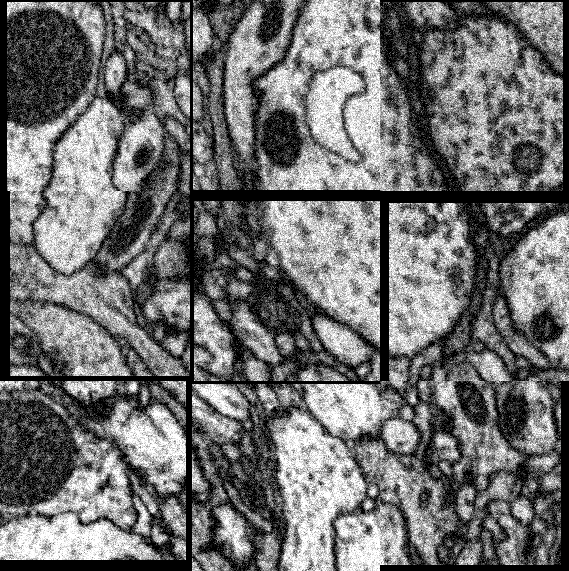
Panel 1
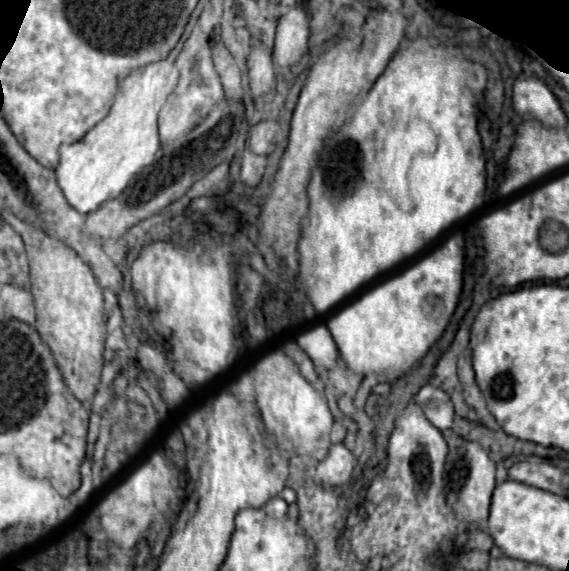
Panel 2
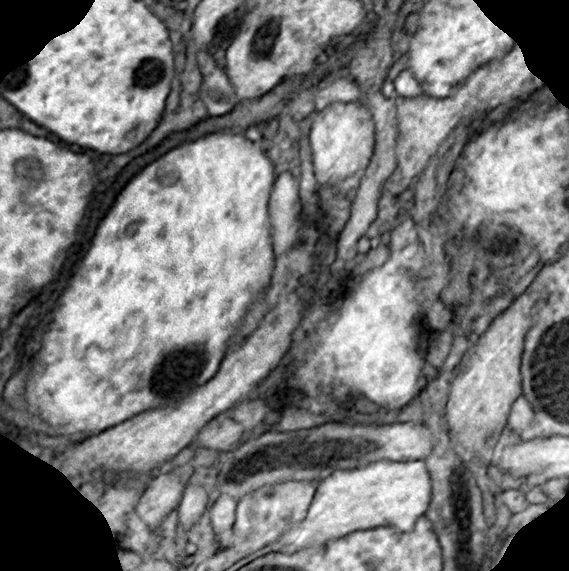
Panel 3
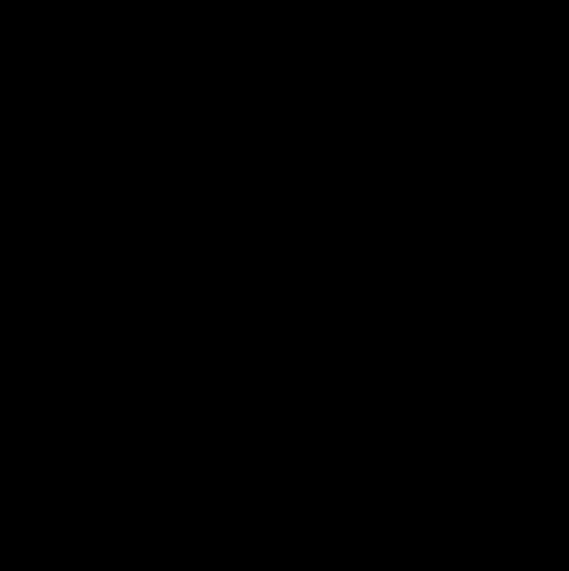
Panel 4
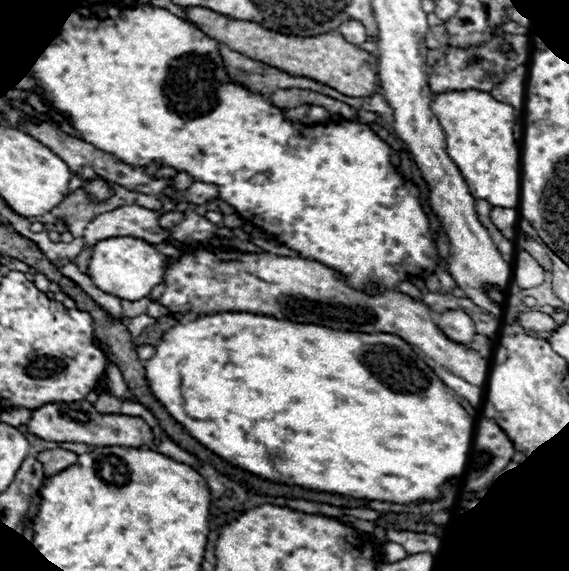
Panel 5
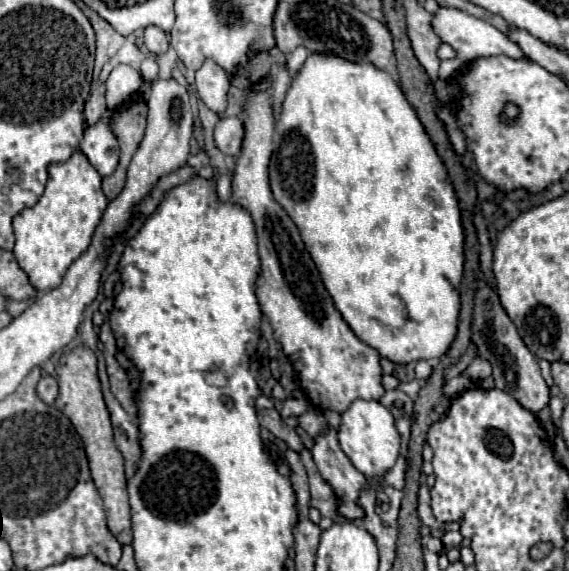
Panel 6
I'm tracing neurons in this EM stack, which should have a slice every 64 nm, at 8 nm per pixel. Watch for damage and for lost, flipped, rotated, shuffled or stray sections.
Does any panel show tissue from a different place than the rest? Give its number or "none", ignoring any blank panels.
none

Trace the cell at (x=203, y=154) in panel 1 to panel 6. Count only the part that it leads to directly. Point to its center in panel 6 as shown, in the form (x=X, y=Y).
(x=231, y=132)

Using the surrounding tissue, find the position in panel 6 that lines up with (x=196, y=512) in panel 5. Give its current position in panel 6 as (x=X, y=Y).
(x=524, y=231)

